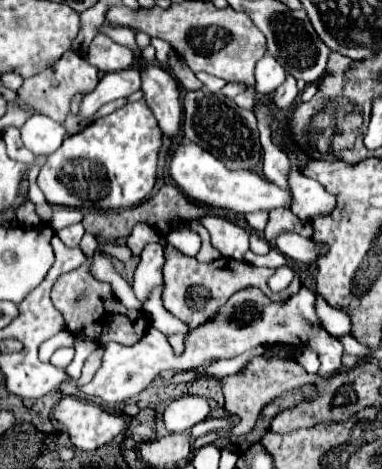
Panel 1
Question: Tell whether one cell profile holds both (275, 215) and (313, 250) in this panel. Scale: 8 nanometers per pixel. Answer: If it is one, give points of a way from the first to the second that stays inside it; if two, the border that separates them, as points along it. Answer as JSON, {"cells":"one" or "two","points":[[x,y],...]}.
{"cells":"two","points":[[273,246],[276,238],[281,233],[287,231],[295,232],[304,238],[313,239]]}

